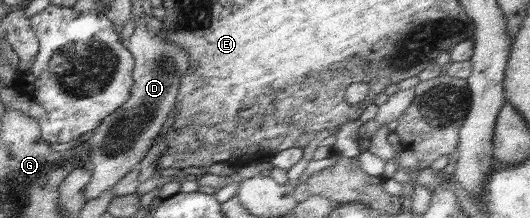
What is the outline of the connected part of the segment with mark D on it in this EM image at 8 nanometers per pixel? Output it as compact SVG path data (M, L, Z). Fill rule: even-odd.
M135 16L133 20L134 32L128 39L126 47L135 59L132 73L134 84L130 89L128 101L108 115L91 132L92 137L88 139L89 161L92 167L90 171L93 176L85 188L86 201L92 201L104 190L114 187L117 181L134 171L134 168L146 157L152 147L152 141L159 135L168 115L177 105L180 78L186 74L190 64L188 52L184 48L150 31L146 20Z

